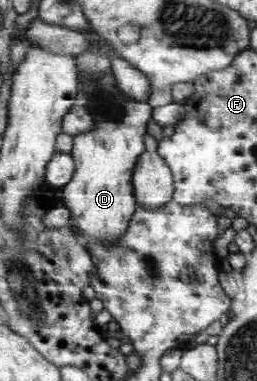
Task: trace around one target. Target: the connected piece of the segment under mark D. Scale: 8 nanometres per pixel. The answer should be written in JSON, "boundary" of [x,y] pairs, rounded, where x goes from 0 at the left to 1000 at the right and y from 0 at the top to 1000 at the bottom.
{"boundary":[[[432,184],[409,194],[377,194],[370,205],[311,205],[311,241],[315,257],[323,257],[335,273],[350,281],[354,299],[366,302],[370,336],[346,349],[315,349],[300,360],[288,360],[288,394],[276,404],[292,415],[300,444],[284,472],[241,499],[241,533],[253,533],[257,541],[272,549],[272,593],[288,596],[300,604],[300,612],[307,612],[307,606],[311,612],[327,612],[335,622],[350,622],[350,633],[463,633],[494,612],[518,567],[537,556],[541,533],[525,517],[521,454],[537,430],[541,409],[549,409],[556,396],[568,394],[572,318],[580,318],[580,312],[595,312],[599,283],[588,281],[580,270],[510,265],[506,260],[482,255],[482,249],[471,244],[471,236],[463,236],[463,213],[455,205],[447,205],[447,194],[440,194],[440,186]]]}

